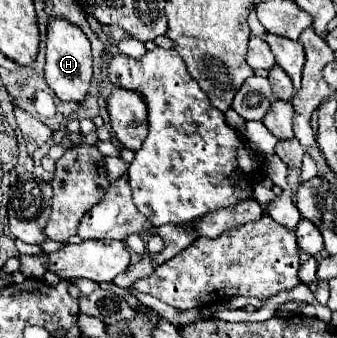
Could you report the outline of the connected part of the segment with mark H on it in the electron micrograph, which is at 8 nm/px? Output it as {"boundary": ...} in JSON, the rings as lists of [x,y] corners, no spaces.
{"boundary":[[[52,18],[48,22],[48,40],[46,40],[46,68],[44,76],[54,94],[64,102],[84,102],[92,84],[92,50],[90,40],[84,32],[70,24],[68,20]]]}

